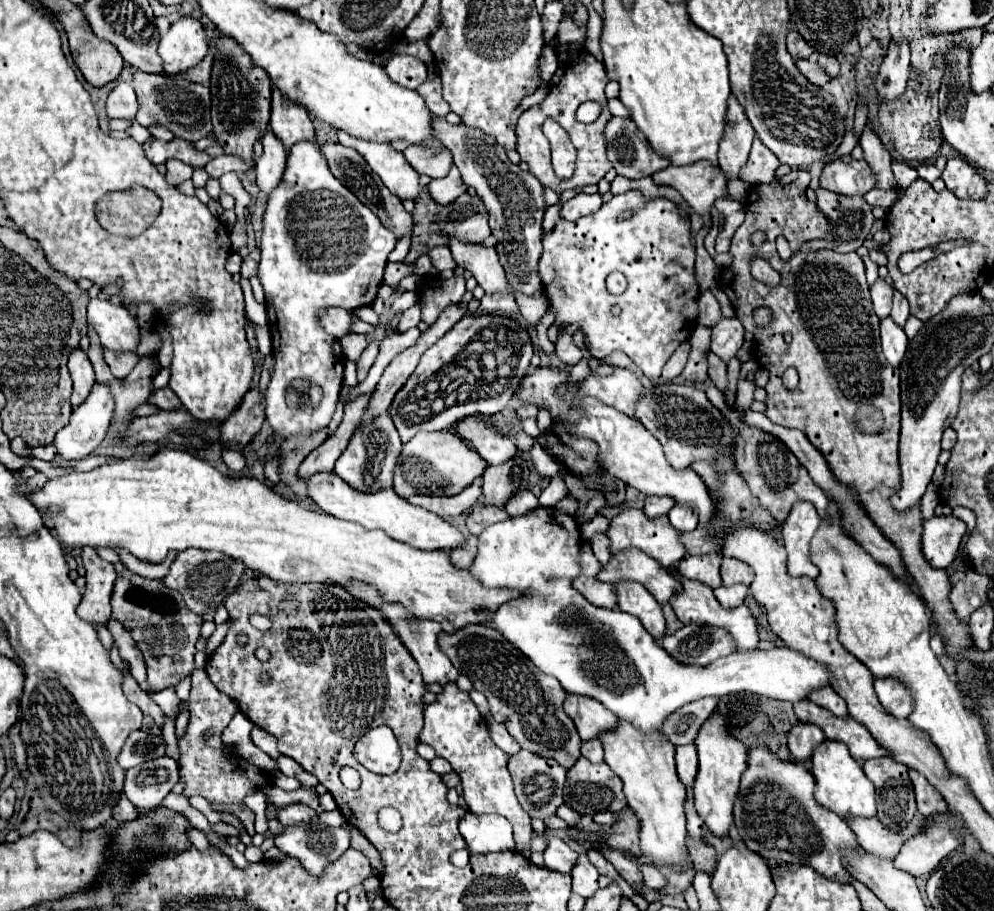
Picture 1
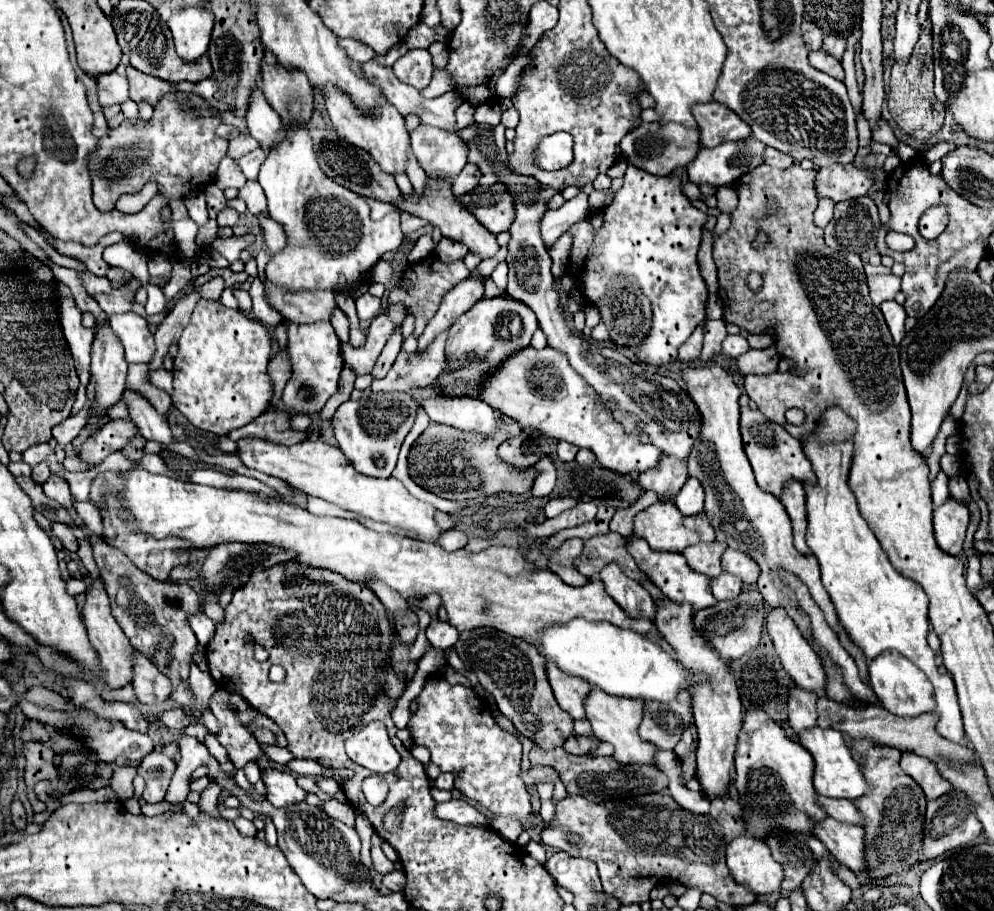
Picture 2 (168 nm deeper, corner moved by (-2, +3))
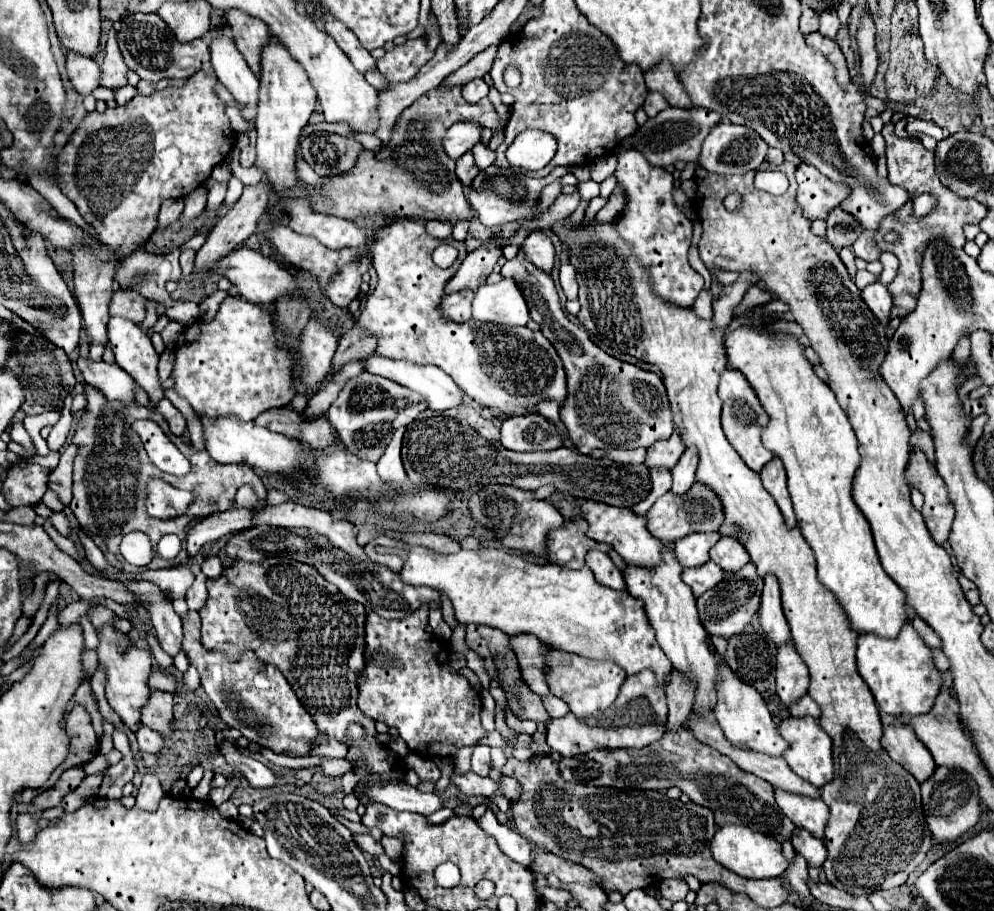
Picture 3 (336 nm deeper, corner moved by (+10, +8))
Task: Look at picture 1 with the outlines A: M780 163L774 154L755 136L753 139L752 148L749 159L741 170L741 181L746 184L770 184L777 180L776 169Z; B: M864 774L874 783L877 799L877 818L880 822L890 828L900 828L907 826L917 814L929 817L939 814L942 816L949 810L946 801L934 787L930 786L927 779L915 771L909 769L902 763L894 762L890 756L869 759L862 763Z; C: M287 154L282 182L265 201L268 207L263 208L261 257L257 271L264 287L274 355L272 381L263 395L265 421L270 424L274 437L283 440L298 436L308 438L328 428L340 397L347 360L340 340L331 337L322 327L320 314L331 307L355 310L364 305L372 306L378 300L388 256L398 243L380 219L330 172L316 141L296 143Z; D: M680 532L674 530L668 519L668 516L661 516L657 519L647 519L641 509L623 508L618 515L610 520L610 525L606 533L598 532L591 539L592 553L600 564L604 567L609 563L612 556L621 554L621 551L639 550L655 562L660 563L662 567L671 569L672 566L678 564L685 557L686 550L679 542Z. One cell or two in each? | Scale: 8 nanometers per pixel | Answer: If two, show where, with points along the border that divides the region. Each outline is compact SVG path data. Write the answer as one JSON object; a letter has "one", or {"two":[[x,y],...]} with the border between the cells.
{"A":"one","B":{"two":[[909,769],[908,775],[913,787],[917,813]]},"C":"one","D":{"two":[[605,533],[609,540],[607,550],[612,555]]}}

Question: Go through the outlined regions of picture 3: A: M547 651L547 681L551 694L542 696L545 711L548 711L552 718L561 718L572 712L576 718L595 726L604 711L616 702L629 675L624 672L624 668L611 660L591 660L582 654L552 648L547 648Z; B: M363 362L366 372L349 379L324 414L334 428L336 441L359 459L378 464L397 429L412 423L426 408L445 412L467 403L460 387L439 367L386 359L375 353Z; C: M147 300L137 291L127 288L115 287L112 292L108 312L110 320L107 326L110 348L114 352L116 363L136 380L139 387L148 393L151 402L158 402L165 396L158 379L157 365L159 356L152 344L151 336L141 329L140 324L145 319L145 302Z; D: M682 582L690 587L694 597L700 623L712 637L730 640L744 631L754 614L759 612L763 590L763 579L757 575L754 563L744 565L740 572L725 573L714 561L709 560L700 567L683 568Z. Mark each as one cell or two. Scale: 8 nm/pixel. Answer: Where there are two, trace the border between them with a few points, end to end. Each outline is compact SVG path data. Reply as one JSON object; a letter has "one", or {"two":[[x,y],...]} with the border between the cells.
{"A":{"two":[[550,694],[561,698],[567,704],[570,712]]},"B":{"two":[[366,372],[383,376],[415,391],[427,407]]},"C":{"two":[[111,316],[122,316],[139,326]]},"D":{"two":[[725,573],[719,583],[697,597]]}}

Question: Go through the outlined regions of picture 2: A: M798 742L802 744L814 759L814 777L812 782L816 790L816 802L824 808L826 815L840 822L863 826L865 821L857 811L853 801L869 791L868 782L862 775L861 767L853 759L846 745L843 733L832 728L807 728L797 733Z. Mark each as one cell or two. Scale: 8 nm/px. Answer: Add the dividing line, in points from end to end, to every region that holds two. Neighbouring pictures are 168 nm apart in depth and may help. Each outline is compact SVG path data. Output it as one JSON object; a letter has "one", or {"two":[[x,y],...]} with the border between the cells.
{"A":{"two":[[816,793],[835,797],[853,800]]}}

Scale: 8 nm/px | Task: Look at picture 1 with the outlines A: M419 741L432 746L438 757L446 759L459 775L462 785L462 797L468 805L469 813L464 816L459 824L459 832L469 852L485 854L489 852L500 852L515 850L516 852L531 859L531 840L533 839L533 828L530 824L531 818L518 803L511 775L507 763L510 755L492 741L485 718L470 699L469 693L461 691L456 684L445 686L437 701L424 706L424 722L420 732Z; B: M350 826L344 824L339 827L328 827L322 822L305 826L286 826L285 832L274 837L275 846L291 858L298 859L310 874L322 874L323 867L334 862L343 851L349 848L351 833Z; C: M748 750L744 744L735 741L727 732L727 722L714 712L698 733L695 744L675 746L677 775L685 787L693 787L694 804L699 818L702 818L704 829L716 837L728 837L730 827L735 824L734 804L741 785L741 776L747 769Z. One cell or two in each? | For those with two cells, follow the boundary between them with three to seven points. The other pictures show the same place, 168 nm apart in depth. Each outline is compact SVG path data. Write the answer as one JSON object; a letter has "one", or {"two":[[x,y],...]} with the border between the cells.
{"A":{"two":[[469,813],[501,814],[512,827],[515,849]]},"B":"one","C":{"two":[[695,744],[698,764],[693,786]]}}

